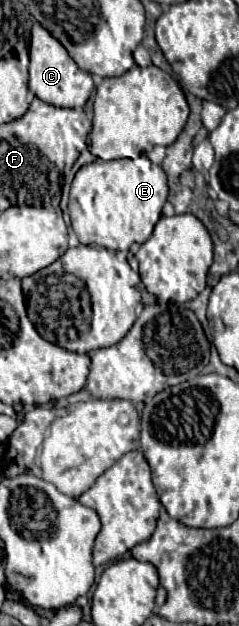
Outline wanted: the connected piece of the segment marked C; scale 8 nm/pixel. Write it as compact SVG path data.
M33 23L31 31L31 65L29 65L29 91L39 97L41 101L55 105L55 107L73 107L79 109L87 103L91 91L93 91L93 79L87 71L81 71L77 63L67 55L65 47L49 35L39 23Z

